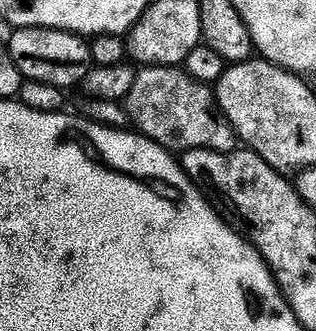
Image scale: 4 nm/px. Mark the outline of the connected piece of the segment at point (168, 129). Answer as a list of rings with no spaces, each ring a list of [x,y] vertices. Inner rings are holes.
[[[178,66],[142,67],[135,75],[133,88],[129,88],[125,109],[130,125],[138,133],[172,152],[216,150],[227,154],[236,149],[235,129],[217,109],[212,87],[191,78]]]

